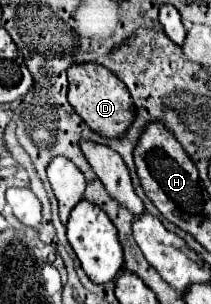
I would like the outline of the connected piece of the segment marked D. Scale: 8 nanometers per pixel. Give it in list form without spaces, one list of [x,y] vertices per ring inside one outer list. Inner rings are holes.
[[[93,62],[69,66],[67,76],[69,76],[69,102],[71,106],[75,106],[75,112],[89,124],[89,128],[107,138],[123,136],[129,124],[133,122],[135,114],[125,84],[115,74],[111,74],[111,70]]]

